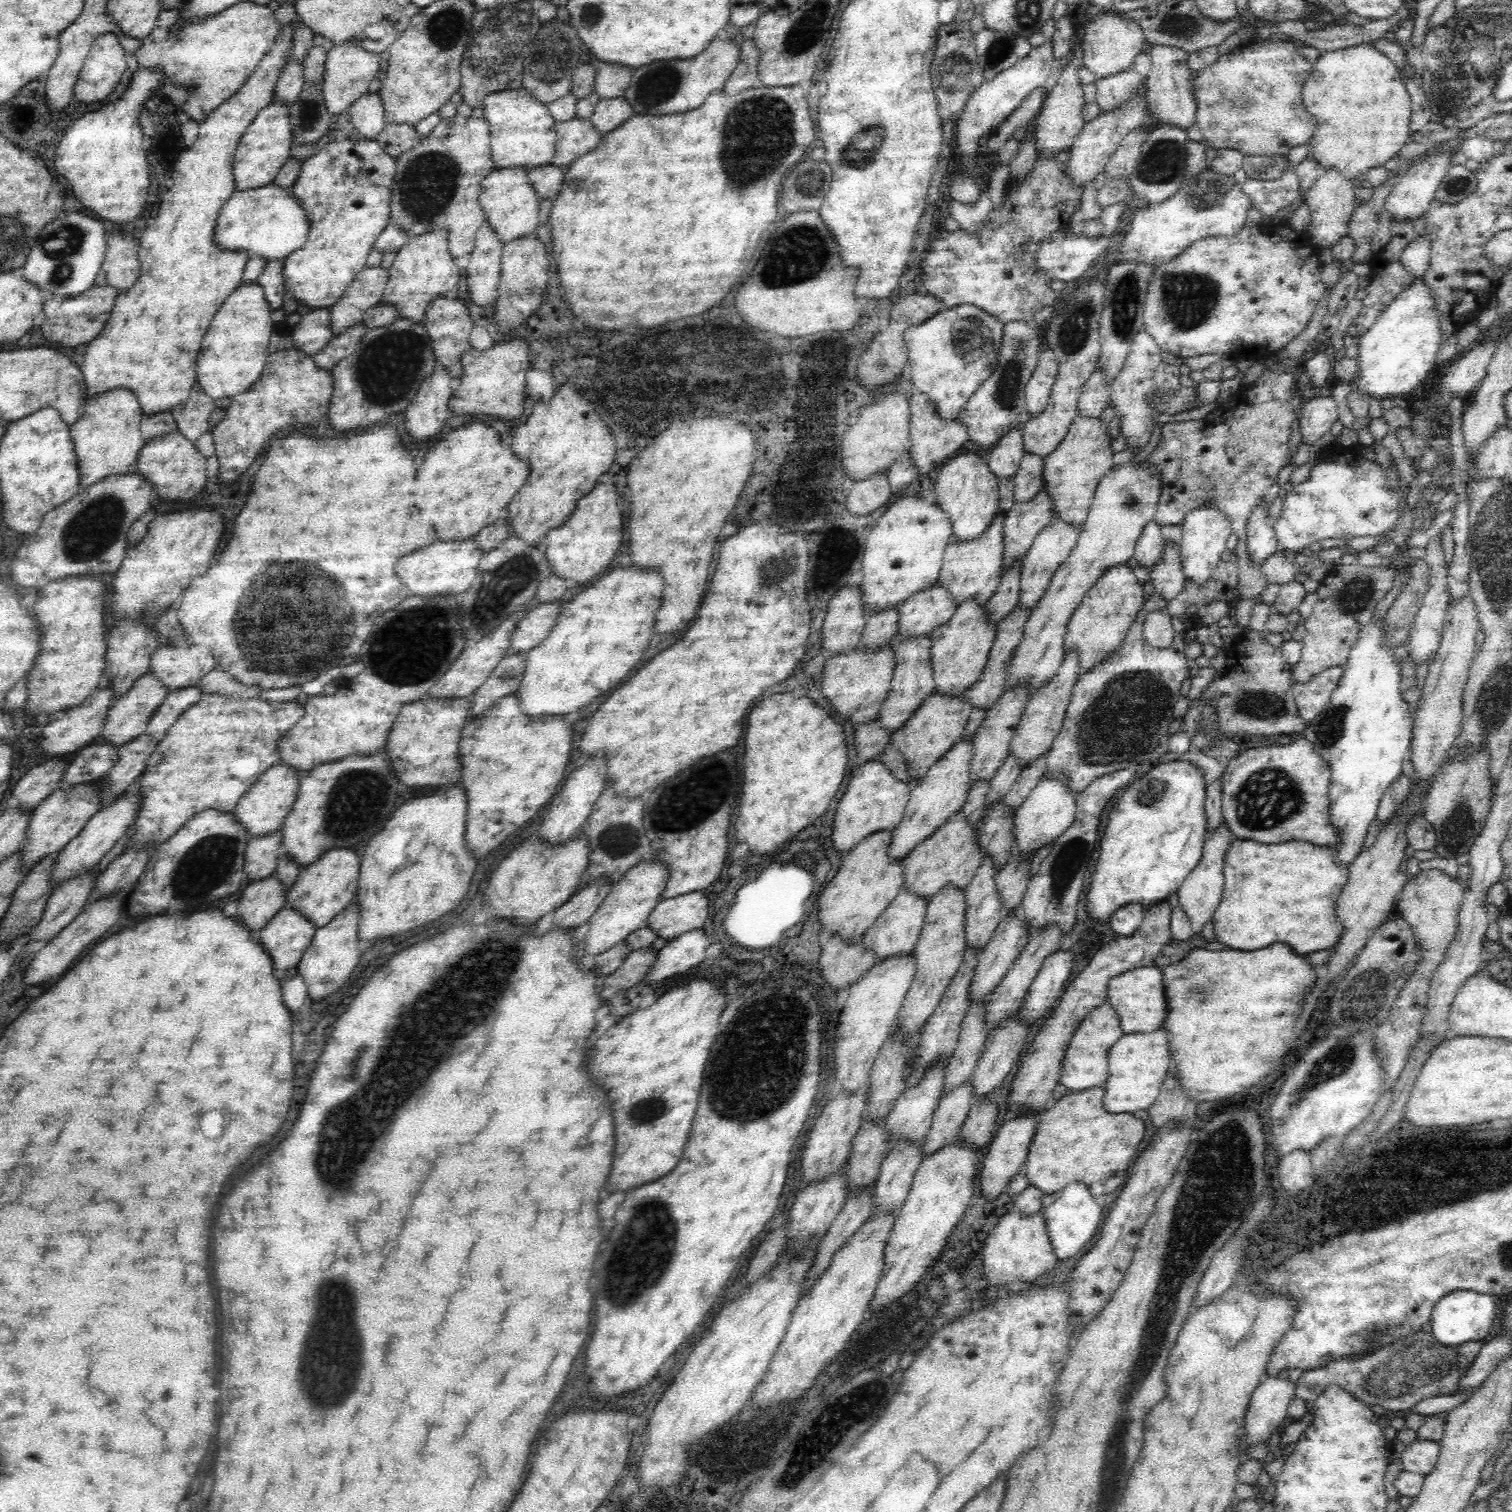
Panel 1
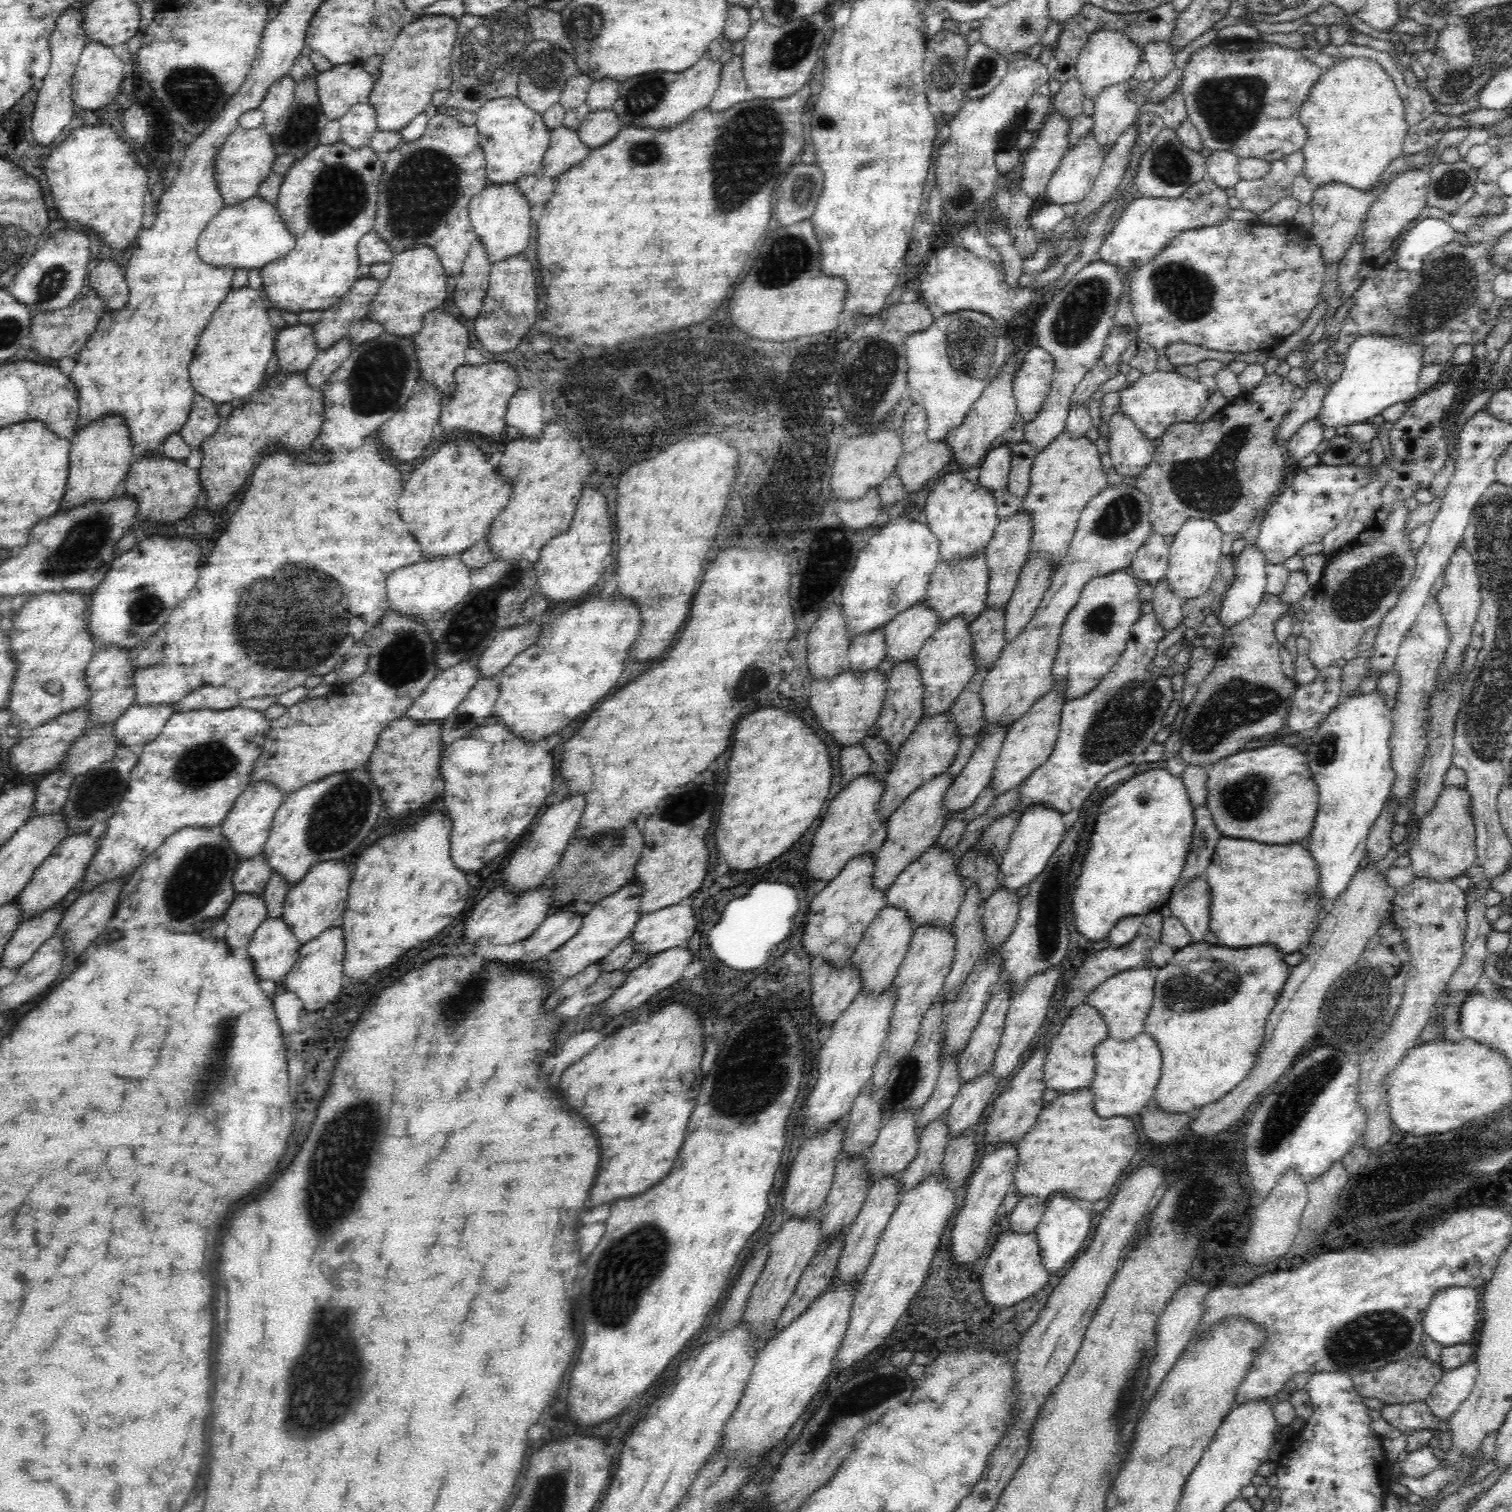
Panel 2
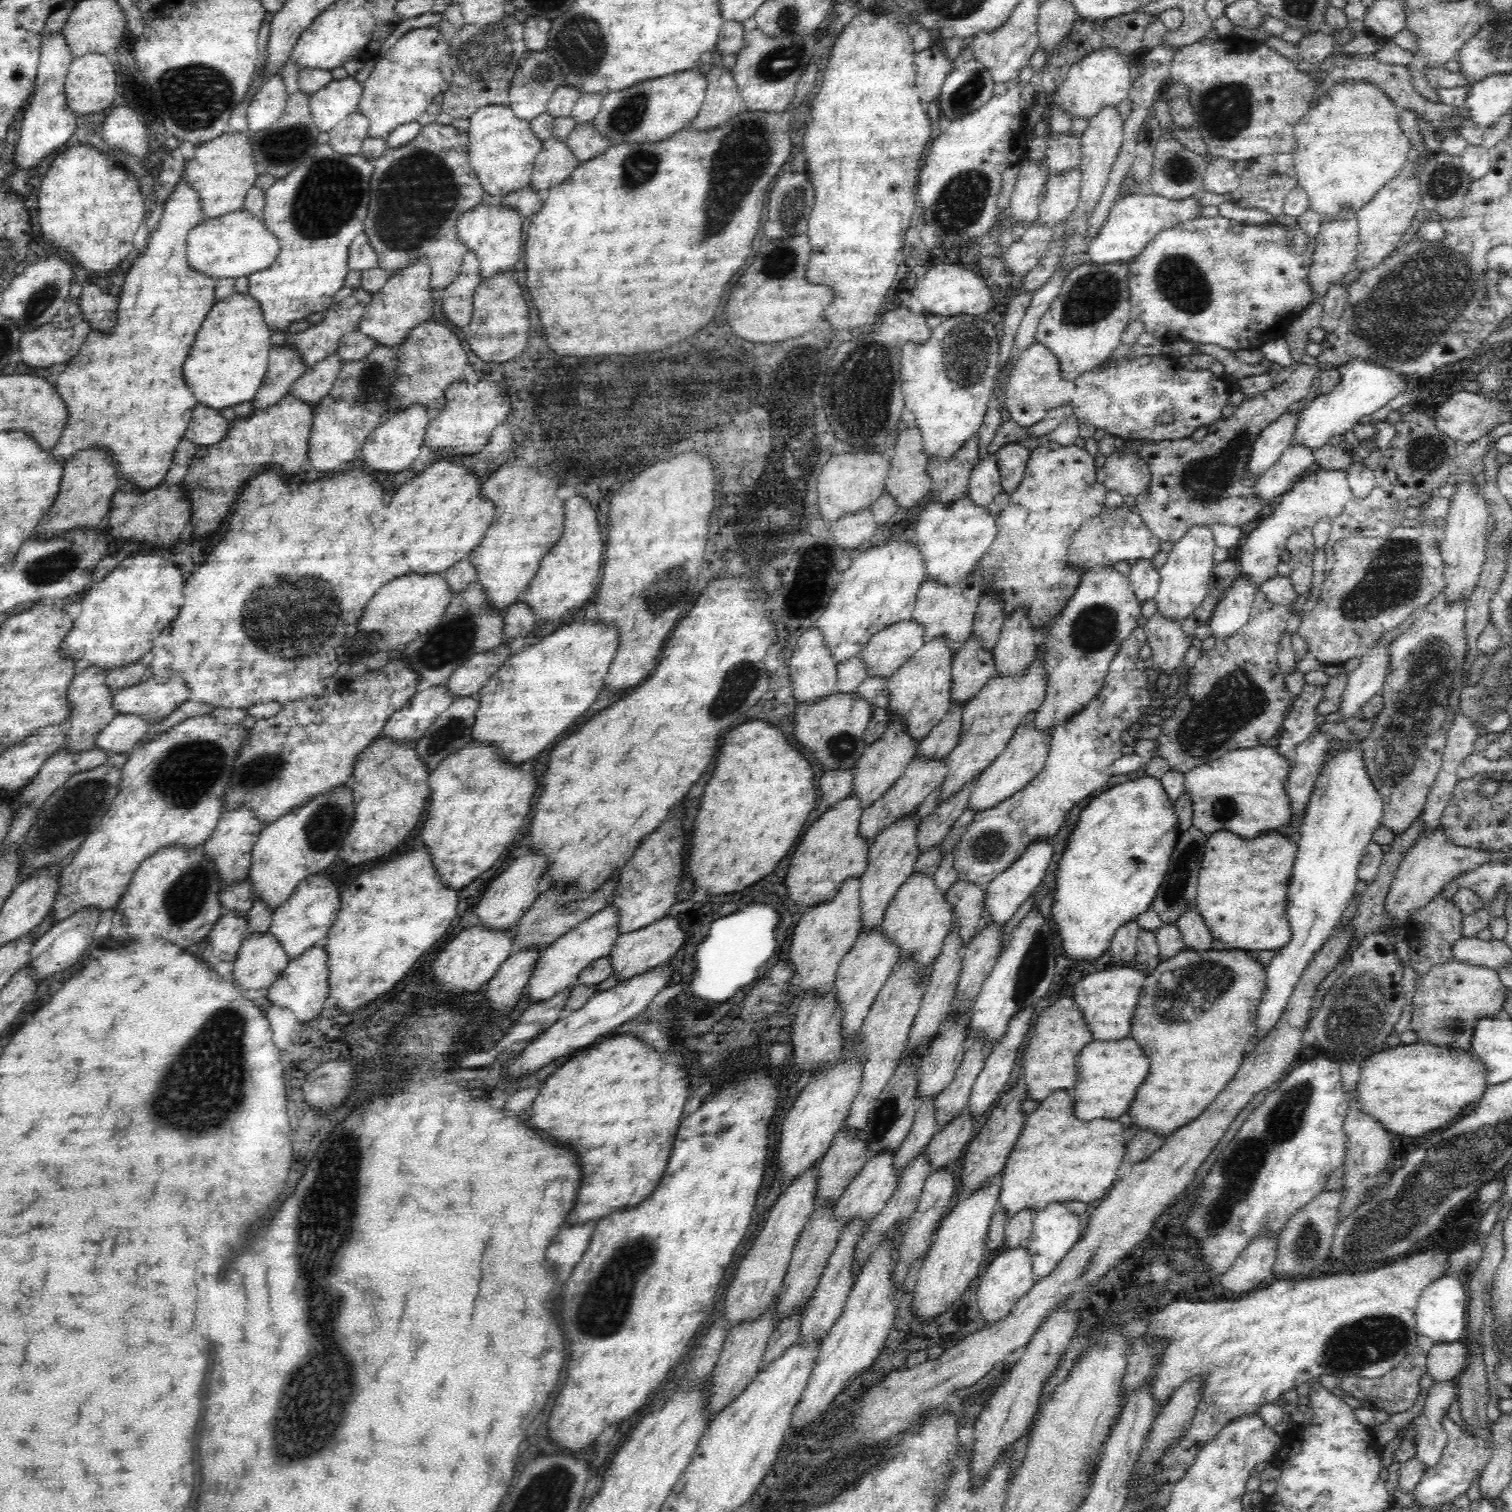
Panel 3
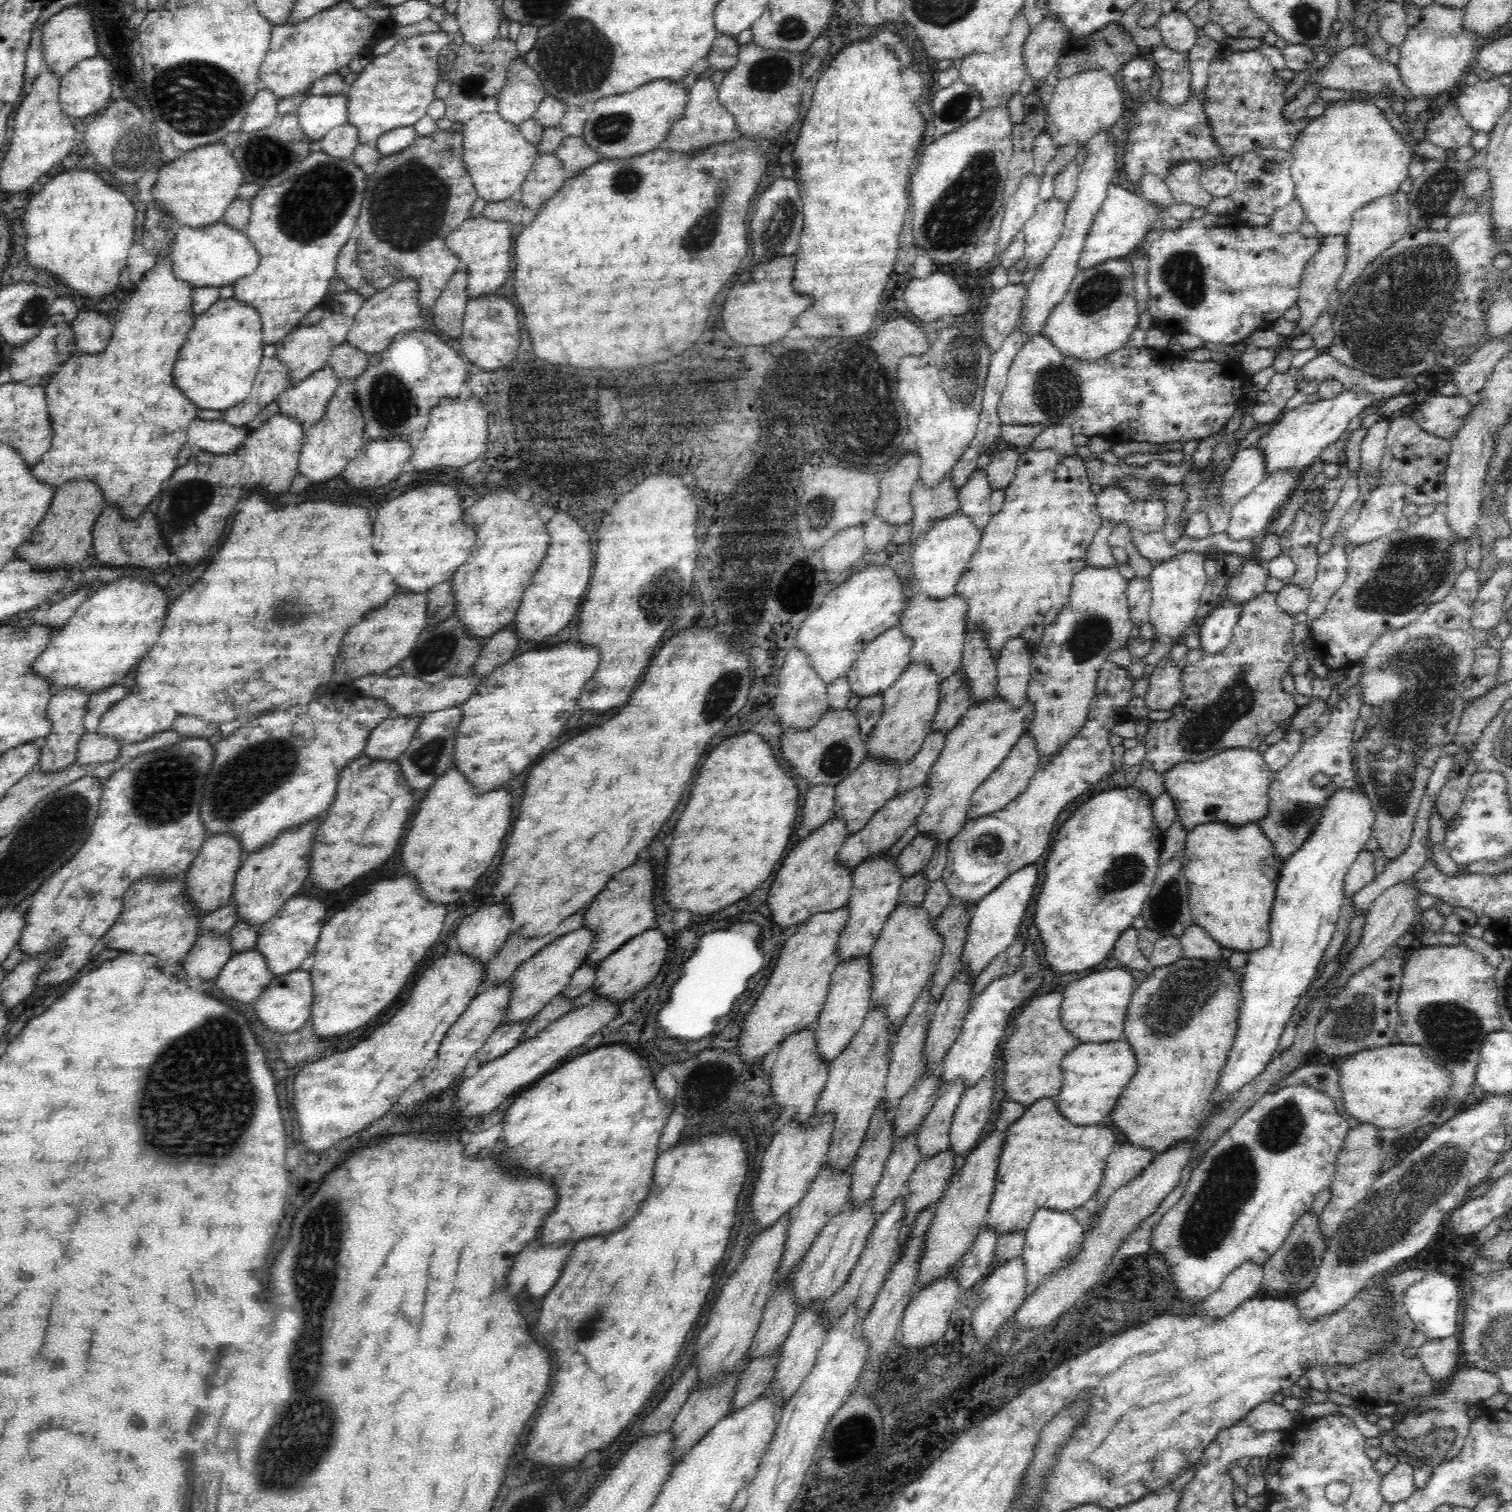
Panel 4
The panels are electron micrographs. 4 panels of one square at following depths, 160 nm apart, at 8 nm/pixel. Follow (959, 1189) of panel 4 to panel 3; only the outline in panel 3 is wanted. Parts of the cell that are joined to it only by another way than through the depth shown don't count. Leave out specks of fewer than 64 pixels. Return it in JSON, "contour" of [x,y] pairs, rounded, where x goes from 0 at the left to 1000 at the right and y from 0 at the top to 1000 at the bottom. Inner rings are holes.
{"contour":[[[674,717],[664,721],[659,729],[655,733],[651,739],[651,742],[647,750],[641,755],[639,765],[638,765],[638,774],[636,774],[636,780],[635,780],[635,787],[638,788],[645,788],[652,780],[655,780],[656,778],[661,776],[665,772],[665,769],[669,762],[673,753],[675,751],[675,746],[677,746],[679,737],[676,734],[676,729],[678,728],[678,720],[675,720]]]}

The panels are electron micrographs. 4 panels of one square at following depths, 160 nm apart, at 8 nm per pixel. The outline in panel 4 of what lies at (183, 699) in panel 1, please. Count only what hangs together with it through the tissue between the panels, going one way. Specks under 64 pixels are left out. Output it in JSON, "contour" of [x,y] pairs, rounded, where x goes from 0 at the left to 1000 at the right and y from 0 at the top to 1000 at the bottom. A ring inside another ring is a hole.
{"contour":[[[64,483],[56,485],[51,493],[50,505],[53,507],[60,505],[63,507],[67,504],[75,503],[79,499],[80,493],[81,491],[79,491],[77,487],[65,485]]]}

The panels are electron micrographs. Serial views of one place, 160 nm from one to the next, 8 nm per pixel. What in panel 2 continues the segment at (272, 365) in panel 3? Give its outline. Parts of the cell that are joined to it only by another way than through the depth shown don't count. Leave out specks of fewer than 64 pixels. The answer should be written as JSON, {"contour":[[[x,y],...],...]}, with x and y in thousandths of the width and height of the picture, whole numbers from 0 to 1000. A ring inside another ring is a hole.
{"contour":[[[200,214],[187,217],[183,221],[182,229],[185,243],[190,247],[202,245],[212,232],[207,217]]]}

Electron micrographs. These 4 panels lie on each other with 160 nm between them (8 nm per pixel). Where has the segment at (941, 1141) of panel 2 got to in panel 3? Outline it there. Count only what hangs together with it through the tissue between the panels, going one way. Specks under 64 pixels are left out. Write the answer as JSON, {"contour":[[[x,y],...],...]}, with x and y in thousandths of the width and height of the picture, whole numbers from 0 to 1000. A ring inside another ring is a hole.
{"contour":[[[612,761],[607,762],[607,763],[599,770],[599,772],[596,774],[593,787],[591,788],[590,791],[586,794],[584,800],[582,800],[583,803],[580,804],[579,806],[577,806],[573,816],[565,827],[565,828],[567,828],[565,829],[565,839],[567,839],[567,841],[570,837],[571,837],[571,835],[574,835],[575,829],[577,829],[577,828],[581,825],[581,823],[583,821],[583,819],[582,819],[583,819],[583,815],[585,815],[587,812],[590,812],[593,808],[599,808],[605,802],[612,782],[616,777],[616,775],[615,768],[613,767]]]}

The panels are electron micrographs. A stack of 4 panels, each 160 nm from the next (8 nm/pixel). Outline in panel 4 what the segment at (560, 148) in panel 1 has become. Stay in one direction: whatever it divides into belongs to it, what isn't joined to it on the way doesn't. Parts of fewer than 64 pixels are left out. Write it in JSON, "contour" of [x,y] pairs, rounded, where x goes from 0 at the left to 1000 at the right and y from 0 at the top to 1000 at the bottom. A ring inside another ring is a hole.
{"contour":[[[366,101],[356,102],[348,119],[345,122],[345,135],[355,141],[358,135],[365,131],[376,117],[377,115],[372,112],[372,108],[368,106]]]}

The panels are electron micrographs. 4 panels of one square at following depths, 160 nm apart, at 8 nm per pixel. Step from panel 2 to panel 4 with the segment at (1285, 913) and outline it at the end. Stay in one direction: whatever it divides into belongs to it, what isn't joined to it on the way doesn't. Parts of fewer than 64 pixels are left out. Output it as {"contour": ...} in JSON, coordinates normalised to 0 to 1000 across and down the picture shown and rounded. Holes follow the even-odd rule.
{"contour":[[[802,543],[786,549],[782,563],[786,569],[789,611],[799,616],[807,626],[825,630],[839,624],[841,593],[849,571],[841,566],[841,560],[831,544],[819,547]]]}

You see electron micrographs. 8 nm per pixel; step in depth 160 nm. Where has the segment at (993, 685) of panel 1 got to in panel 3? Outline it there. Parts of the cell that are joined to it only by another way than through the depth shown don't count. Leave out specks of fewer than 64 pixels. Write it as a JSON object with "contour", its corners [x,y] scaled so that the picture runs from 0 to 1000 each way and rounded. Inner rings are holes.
{"contour":[[[630,465],[622,478],[608,491],[610,501],[624,501],[632,495],[636,488],[636,475],[638,466]]]}

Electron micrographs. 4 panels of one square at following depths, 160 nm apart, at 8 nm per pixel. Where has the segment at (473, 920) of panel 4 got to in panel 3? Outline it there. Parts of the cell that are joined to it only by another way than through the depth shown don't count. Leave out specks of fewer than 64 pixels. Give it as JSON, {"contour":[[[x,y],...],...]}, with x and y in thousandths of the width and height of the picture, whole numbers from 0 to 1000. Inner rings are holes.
{"contour":[[[344,566],[340,570],[337,570],[337,573],[324,583],[323,589],[316,597],[316,610],[319,610],[323,614],[329,614],[329,616],[341,612],[354,595],[354,582],[357,582],[357,574],[360,574],[360,571],[357,571],[357,569],[352,569],[352,566],[349,566],[349,569]]]}

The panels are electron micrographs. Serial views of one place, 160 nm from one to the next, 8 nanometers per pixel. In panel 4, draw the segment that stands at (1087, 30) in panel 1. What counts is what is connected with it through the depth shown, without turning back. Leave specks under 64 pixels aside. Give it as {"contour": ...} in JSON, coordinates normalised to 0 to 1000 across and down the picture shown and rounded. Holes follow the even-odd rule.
{"contour":[[[721,45],[701,52],[698,57],[698,61],[692,69],[692,87],[700,97],[704,97],[706,93],[713,93],[714,95],[720,95],[722,90],[728,86],[737,83],[741,77],[745,75],[745,67],[738,54],[739,48],[732,48],[729,45]]]}

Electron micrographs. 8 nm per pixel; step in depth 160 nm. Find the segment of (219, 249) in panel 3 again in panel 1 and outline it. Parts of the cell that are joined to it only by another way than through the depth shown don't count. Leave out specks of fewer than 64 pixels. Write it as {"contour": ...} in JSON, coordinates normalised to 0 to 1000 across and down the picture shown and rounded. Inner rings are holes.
{"contour":[[[179,121],[172,124],[155,126],[144,143],[142,159],[149,166],[163,166],[165,169],[183,172],[198,165],[203,159],[204,154],[204,143],[193,129],[193,124],[184,124]]]}

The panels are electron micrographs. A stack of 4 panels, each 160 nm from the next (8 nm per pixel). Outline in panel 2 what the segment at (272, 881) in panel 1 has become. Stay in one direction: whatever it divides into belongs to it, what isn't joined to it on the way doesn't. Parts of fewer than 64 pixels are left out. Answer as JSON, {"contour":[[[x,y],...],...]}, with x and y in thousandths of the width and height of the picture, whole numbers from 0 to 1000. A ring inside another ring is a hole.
{"contour":[[[174,591],[156,591],[153,598],[147,606],[151,610],[149,622],[151,628],[155,629],[165,624],[167,616],[172,614],[175,608],[177,607],[177,603]]]}

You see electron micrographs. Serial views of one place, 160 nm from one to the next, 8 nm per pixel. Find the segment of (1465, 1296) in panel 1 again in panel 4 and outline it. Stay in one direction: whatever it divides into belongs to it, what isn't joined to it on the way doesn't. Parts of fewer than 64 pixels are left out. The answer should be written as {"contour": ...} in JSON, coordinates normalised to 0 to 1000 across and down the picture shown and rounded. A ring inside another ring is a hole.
{"contour":[[[953,841],[944,842],[943,845],[932,851],[928,856],[928,862],[931,870],[945,886],[962,884],[965,880],[966,853],[964,847]]]}

